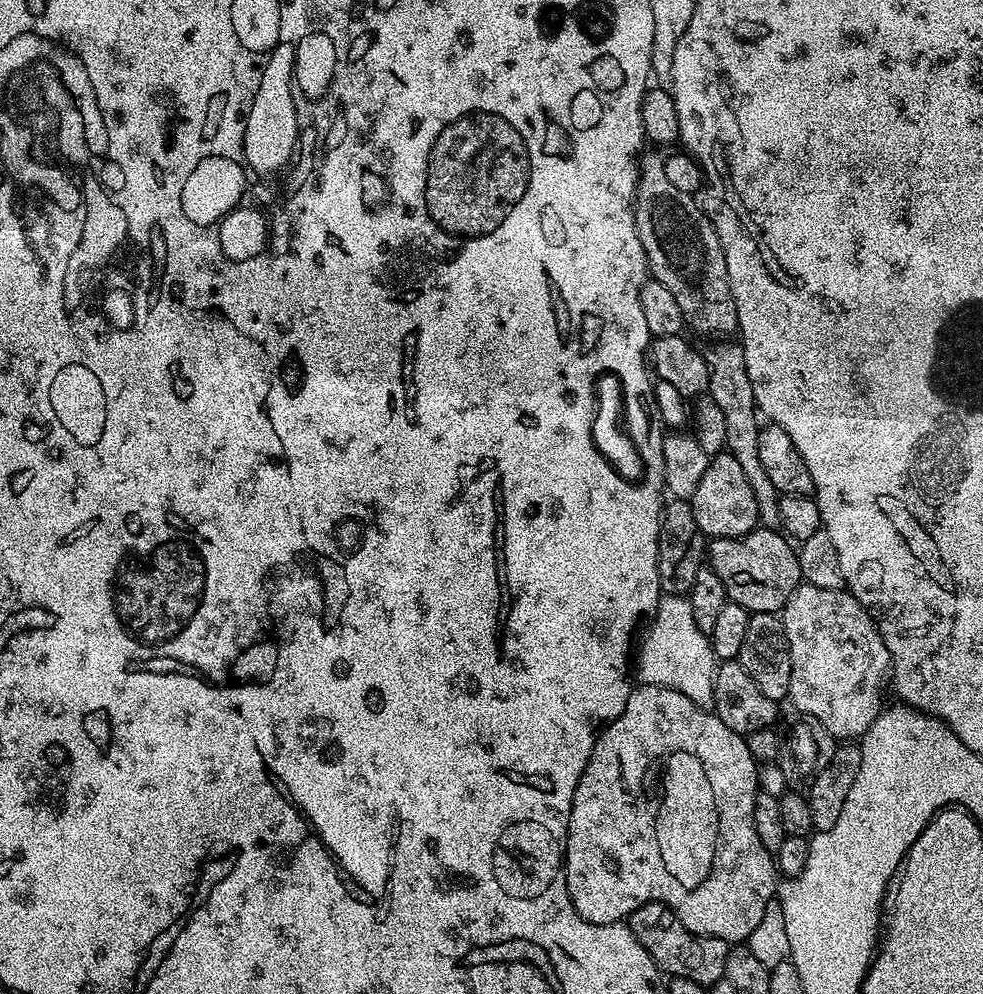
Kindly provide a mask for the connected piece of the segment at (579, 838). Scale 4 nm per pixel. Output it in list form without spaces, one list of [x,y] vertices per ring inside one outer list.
[[[640,684],[633,687],[630,698],[626,698],[626,710],[622,710],[622,714],[618,714],[618,718],[614,718],[609,724],[604,725],[600,729],[594,742],[594,750],[590,754],[590,762],[586,762],[586,770],[582,770],[582,778],[578,778],[578,786],[574,790],[574,802],[570,810],[570,822],[568,823],[568,845],[564,847],[564,877],[566,878],[566,886],[568,887],[570,902],[574,906],[574,910],[578,910],[578,914],[582,918],[586,918],[586,922],[618,924],[627,921],[632,912],[638,910],[638,906],[642,906],[651,900],[658,900],[661,904],[665,904],[667,908],[670,908],[672,913],[680,919],[682,926],[686,926],[686,930],[690,930],[695,936],[722,938],[727,940],[729,945],[732,946],[747,941],[748,936],[754,934],[754,929],[757,928],[758,922],[762,922],[762,914],[766,914],[766,906],[774,899],[778,892],[778,869],[773,853],[768,852],[766,846],[762,846],[762,842],[758,838],[758,830],[754,830],[754,802],[756,801],[756,793],[758,791],[757,769],[758,763],[751,756],[745,737],[738,735],[734,730],[730,730],[730,726],[726,726],[726,722],[722,722],[722,718],[718,718],[715,712],[707,708],[699,708],[697,704],[690,702],[690,698],[686,698],[686,694],[678,694],[678,690],[670,690],[666,686]]]

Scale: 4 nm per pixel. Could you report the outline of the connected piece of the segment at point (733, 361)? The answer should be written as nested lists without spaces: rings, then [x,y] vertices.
[[[716,342],[712,349],[704,352],[704,360],[708,364],[707,395],[722,410],[726,418],[727,451],[738,458],[742,471],[746,473],[746,482],[750,482],[750,490],[754,490],[754,502],[758,502],[758,521],[765,528],[780,528],[780,493],[774,490],[774,482],[762,470],[762,462],[758,459],[758,434],[761,425],[756,424],[758,409],[754,398],[754,386],[750,386],[750,374],[746,374],[746,358],[736,342]]]

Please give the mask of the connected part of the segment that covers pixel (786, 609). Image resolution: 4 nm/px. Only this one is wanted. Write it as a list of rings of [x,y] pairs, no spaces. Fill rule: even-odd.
[[[801,582],[794,590],[794,594],[790,594],[790,598],[784,603],[782,619],[786,630],[786,642],[790,642],[790,666],[792,667],[790,670],[790,690],[788,691],[790,704],[793,704],[801,712],[801,717],[822,725],[837,741],[848,742],[853,738],[863,736],[874,722],[876,715],[882,711],[880,699],[884,696],[884,688],[886,692],[886,685],[889,683],[892,670],[892,655],[890,650],[886,650],[886,642],[876,628],[876,623],[872,620],[868,609],[859,604],[852,593],[847,590],[822,590],[822,586],[810,586]]]

